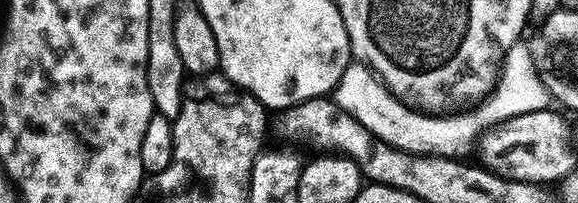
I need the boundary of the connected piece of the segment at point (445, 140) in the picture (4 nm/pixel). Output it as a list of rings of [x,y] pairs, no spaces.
[[[516,44],[507,53],[507,59],[503,62],[499,81],[496,82],[494,90],[466,112],[455,112],[450,116],[432,116],[426,112],[413,110],[396,94],[392,94],[384,82],[375,77],[375,71],[358,60],[352,61],[351,65],[345,68],[341,80],[333,91],[333,101],[342,110],[352,114],[380,143],[395,146],[410,154],[453,158],[466,155],[463,153],[470,146],[472,149],[473,141],[486,128],[503,122],[506,118],[519,116],[528,110],[546,110],[552,105],[553,99],[537,72],[530,45]]]

